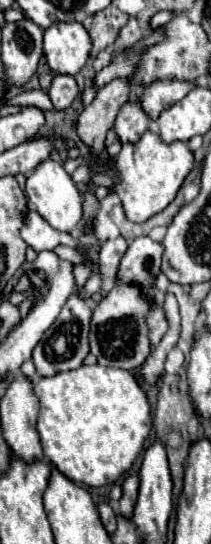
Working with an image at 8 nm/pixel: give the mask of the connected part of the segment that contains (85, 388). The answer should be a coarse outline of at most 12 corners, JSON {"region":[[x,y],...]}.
{"region":[[127,370],[35,382],[45,458],[69,480],[117,482],[151,432]]}

